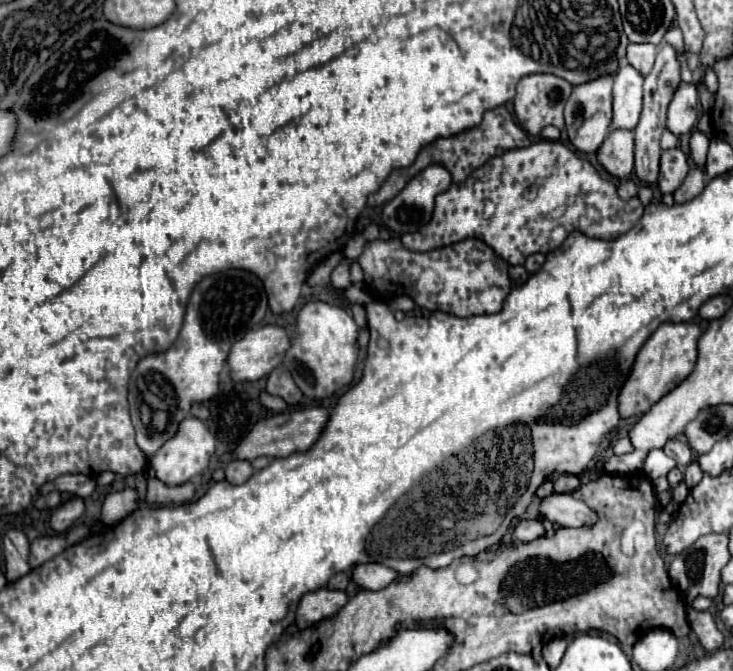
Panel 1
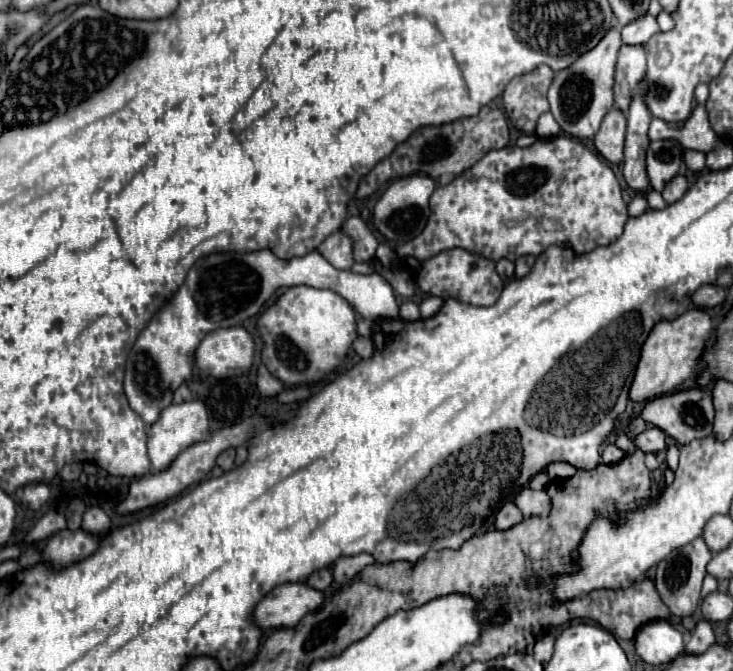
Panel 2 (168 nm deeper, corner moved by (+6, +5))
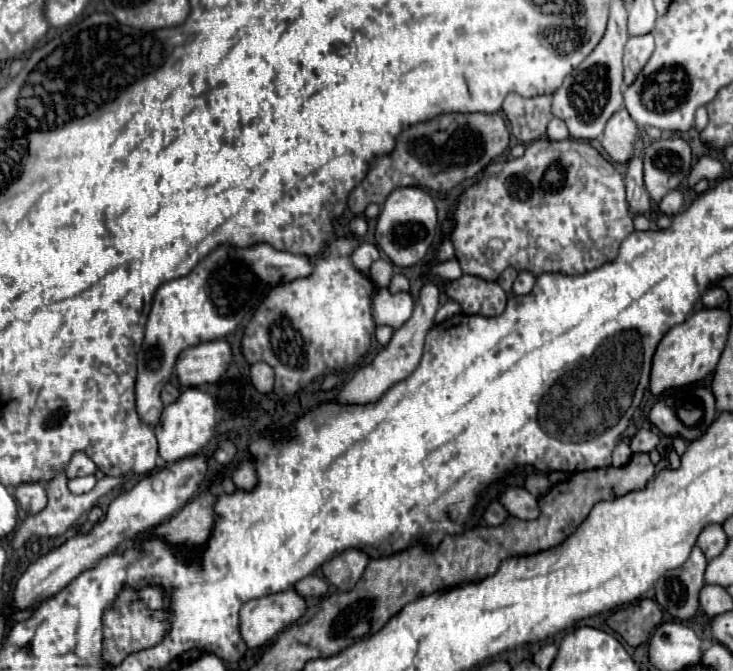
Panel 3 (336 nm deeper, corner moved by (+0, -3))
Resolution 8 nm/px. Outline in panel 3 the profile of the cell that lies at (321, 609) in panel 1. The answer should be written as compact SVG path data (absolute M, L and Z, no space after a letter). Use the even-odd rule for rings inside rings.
M295 588L259 600L249 600L241 608L241 636L249 648L259 648L275 638L281 630L295 624L307 612L305 600Z

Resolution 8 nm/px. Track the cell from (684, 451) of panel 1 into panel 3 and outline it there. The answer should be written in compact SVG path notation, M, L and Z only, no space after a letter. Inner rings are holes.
M639 430L631 440L631 450L637 452L651 452L659 446L659 436L651 430Z

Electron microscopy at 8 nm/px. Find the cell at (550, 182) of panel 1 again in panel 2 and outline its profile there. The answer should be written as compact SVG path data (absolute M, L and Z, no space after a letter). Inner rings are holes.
M555 136L549 140L537 140L527 148L507 146L487 152L473 168L465 170L453 182L447 186L437 186L431 196L431 216L425 230L411 242L399 244L397 254L429 260L429 256L437 256L437 252L465 248L467 252L499 262L501 258L517 260L525 254L539 256L545 248L555 244L569 246L575 256L581 256L597 246L607 246L617 240L627 218L627 204L609 164L599 160L599 156L577 138Z

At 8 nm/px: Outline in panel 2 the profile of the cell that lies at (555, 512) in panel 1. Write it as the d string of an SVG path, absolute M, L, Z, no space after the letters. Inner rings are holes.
M523 488L517 496L515 496L515 504L521 510L521 514L525 518L529 516L547 516L551 502L545 490L531 490L531 488Z

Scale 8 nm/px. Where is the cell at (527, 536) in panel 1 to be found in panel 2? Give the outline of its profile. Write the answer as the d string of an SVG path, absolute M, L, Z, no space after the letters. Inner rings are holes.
M505 502L501 508L499 508L499 512L497 512L497 516L495 516L495 528L497 530L507 530L507 528L511 528L511 526L515 526L517 522L521 522L521 512L519 512L519 508L513 504L513 502Z

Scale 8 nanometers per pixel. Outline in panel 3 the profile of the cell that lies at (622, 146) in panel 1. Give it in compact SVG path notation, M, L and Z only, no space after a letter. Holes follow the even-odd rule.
M621 108L607 122L605 132L601 136L601 146L605 148L605 152L613 162L627 164L633 152L635 136L637 136L637 124L629 116L629 112Z

